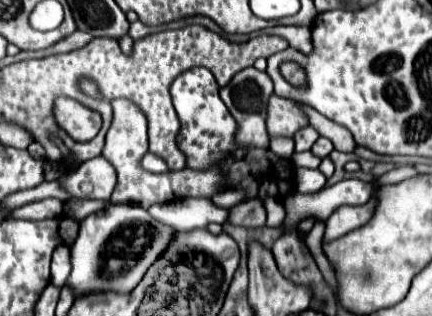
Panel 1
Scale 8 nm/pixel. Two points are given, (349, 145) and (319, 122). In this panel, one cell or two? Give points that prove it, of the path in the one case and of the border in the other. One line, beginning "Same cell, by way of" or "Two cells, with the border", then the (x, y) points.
Same cell, by way of (336, 134)

